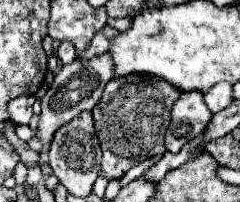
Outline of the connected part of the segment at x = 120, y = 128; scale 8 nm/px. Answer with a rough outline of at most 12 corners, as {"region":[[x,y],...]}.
{"region":[[115,77],[93,107],[100,176],[165,153],[181,91]]}

